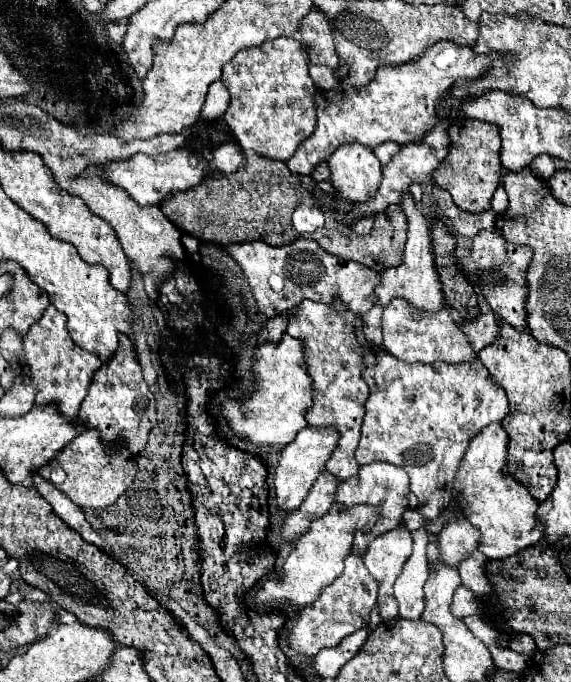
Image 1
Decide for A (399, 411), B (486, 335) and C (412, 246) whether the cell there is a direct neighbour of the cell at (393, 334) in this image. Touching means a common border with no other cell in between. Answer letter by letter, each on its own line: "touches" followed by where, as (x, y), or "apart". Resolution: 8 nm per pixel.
A: touches (425, 362)
B: touches (465, 337)
C: touches (411, 308)

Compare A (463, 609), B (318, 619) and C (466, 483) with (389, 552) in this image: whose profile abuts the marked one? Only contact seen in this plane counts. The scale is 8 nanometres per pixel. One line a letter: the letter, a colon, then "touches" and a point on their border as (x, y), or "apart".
A: apart
B: touches (373, 577)
C: apart

